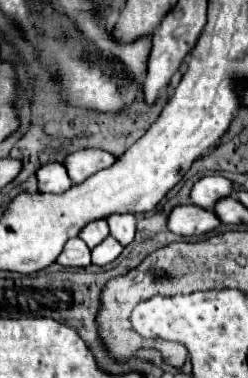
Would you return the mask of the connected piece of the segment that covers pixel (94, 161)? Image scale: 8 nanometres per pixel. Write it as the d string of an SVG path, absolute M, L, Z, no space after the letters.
M77 150L65 158L65 168L73 184L81 184L89 176L97 174L99 170L111 166L115 162L115 156L107 154L105 150Z

